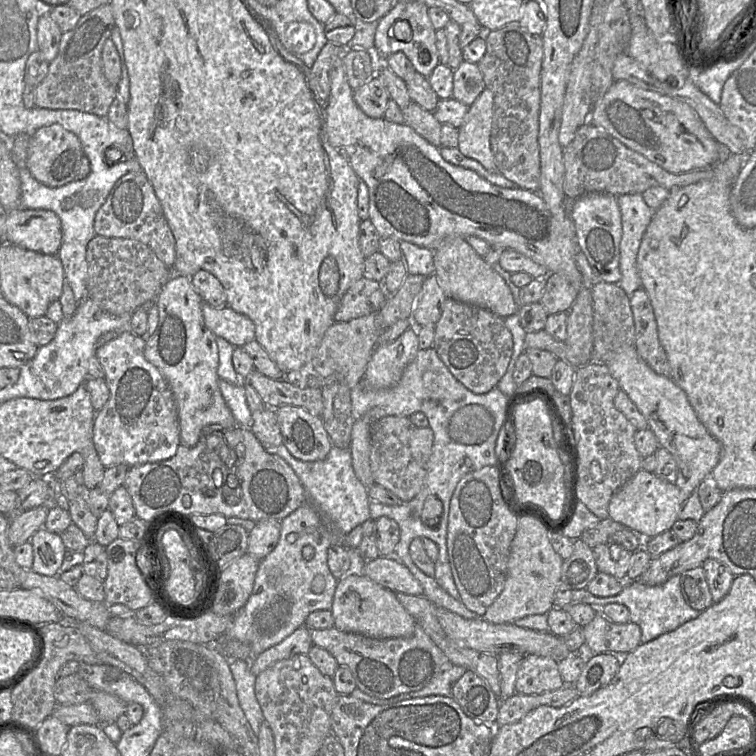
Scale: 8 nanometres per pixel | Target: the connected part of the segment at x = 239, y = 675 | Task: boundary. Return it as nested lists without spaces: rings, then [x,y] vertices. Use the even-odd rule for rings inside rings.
[[[229,660],[229,668],[236,685],[237,698],[253,732],[257,735],[264,721],[255,694],[256,676],[251,672],[250,661]]]

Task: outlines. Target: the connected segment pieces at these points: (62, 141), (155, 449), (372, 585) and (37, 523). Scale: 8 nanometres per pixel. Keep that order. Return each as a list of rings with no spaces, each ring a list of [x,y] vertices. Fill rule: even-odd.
[[[59,124],[43,126],[30,137],[27,169],[41,184],[55,188],[75,180],[79,161],[84,155],[80,139]]]
[[[122,330],[118,335],[96,349],[95,355],[105,371],[109,399],[96,412],[93,426],[93,443],[97,455],[106,468],[124,464],[129,468],[145,463],[170,459],[180,444],[179,420],[175,398],[163,374],[144,356],[145,338]]]
[[[354,572],[338,580],[331,612],[334,618],[333,627],[336,629],[375,639],[409,637],[416,629],[414,618],[398,601],[395,592]]]
[[[49,504],[19,512],[10,519],[7,537],[15,547],[31,539],[43,527],[49,511]]]

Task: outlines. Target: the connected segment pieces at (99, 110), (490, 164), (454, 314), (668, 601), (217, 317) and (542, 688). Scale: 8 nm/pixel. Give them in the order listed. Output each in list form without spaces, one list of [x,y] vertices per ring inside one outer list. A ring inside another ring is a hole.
[[[110,2],[80,16],[75,27],[62,34],[56,57],[49,62],[48,74],[36,87],[35,107],[53,110],[78,110],[106,117],[117,96],[116,87],[105,77],[102,69],[102,49],[115,28]]]
[[[485,88],[468,113],[459,130],[458,149],[471,159],[477,160],[490,172],[499,172],[490,143],[494,116],[494,94]]]
[[[447,298],[435,326],[433,348],[452,375],[475,394],[495,388],[505,375],[513,353],[513,336],[504,318],[488,309]]]
[[[680,575],[669,578],[665,583],[648,586],[640,581],[625,581],[622,591],[615,596],[596,597],[589,595],[581,601],[601,609],[611,603],[625,605],[630,612],[630,622],[636,623],[641,629],[641,643],[647,643],[658,636],[673,631],[682,624],[697,618],[701,611],[691,608],[684,600],[680,587]]]
[[[204,302],[202,313],[206,326],[216,337],[221,337],[234,347],[243,347],[255,339],[253,321],[225,305],[214,308]]]
[[[539,655],[524,656],[517,672],[516,693],[542,694],[564,685],[556,660]]]

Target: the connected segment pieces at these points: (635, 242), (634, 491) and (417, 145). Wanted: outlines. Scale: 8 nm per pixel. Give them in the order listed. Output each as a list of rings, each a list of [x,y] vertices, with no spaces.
[[[641,193],[624,194],[618,196],[617,200],[623,232],[620,242],[621,279],[618,285],[631,296],[642,287],[637,269],[637,255],[656,210],[646,204]]]
[[[640,469],[611,498],[609,518],[637,532],[643,539],[650,539],[671,530],[687,499],[675,483]]]
[[[341,58],[330,68],[330,96],[324,105],[325,130],[331,146],[348,159],[358,178],[366,183],[369,191],[369,220],[380,238],[404,240],[434,251],[444,239],[451,236],[476,236],[491,246],[502,246],[517,251],[547,268],[549,273],[565,274],[577,289],[584,288],[575,256],[578,250],[575,225],[566,212],[553,215],[539,192],[521,188],[502,188],[478,175],[475,171],[445,161],[438,147],[430,144],[407,124],[397,124],[382,118],[370,118],[353,99]]]

